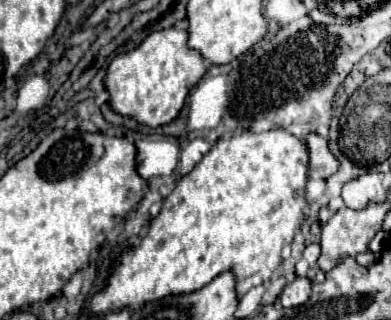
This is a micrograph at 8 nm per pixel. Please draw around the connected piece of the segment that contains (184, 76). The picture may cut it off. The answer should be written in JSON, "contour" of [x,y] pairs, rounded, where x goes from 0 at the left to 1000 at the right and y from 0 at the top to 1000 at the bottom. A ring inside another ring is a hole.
{"contour":[[[425,88],[373,113],[338,163],[302,169],[271,213],[266,269],[281,294],[281,338],[307,363],[332,363],[368,394],[414,394],[440,381],[491,269],[532,219],[532,194],[481,150],[481,100],[465,88]]]}

